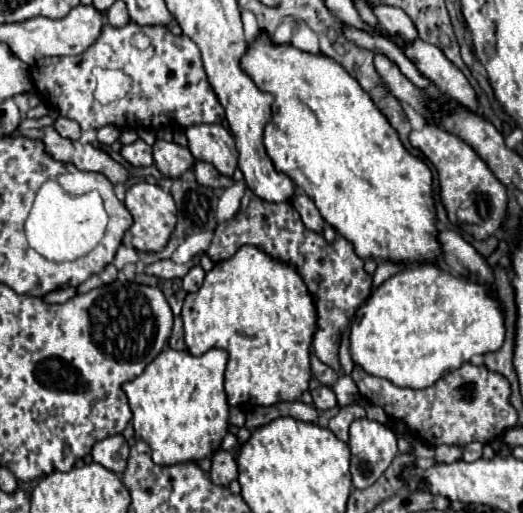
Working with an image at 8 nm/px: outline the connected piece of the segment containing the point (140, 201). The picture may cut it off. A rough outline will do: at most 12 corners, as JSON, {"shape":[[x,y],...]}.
{"shape":[[157,184],[127,190],[133,226],[123,244],[139,252],[167,246],[177,222],[173,196]]}

